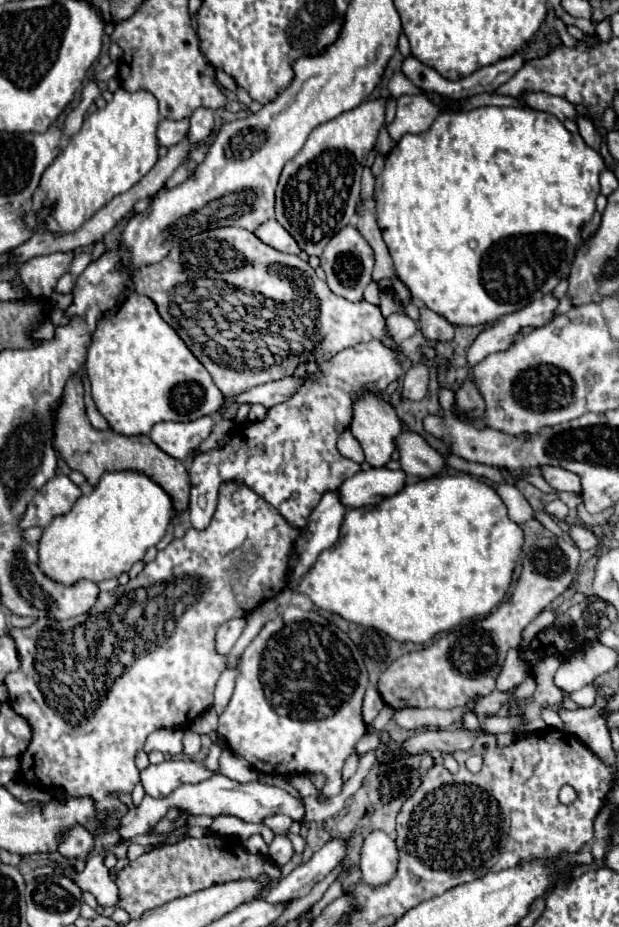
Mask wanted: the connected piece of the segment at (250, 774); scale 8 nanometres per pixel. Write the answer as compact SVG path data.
M232 751L222 753L220 773L226 775L228 779L234 779L234 781L240 781L240 783L248 783L248 781L258 779L258 773L252 769L252 765L248 765L248 761L244 761L244 757L240 757Z

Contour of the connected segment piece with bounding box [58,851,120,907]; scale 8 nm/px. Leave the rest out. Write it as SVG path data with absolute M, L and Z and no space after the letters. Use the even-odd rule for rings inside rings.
M102 851L102 853L94 855L94 857L90 857L86 861L86 869L82 873L76 873L74 867L58 869L66 877L72 877L82 891L92 893L100 907L116 907L118 899L120 899L118 887L116 887L114 881L110 881L108 867L104 865L104 859L106 859L108 853L110 851Z

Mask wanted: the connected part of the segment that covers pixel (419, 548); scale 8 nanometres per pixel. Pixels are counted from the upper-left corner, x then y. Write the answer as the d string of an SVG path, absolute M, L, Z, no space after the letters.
M458 473L458 475L442 475L442 477L432 477L432 479L420 479L418 483L408 483L404 485L402 491L398 491L392 497L384 499L384 509L376 507L376 505L366 505L366 507L358 507L358 509L348 509L340 527L340 537L338 543L332 545L330 549L322 551L322 555L318 557L318 561L310 567L310 571L304 575L304 579L298 583L298 591L306 593L316 607L338 613L340 617L344 617L346 621L352 623L360 623L364 627L372 627L378 631L384 631L386 635L390 635L396 641L412 641L412 643L426 643L430 641L434 635L452 630L460 625L464 619L472 619L478 615L488 615L508 593L508 587L512 583L512 573L516 567L516 561L522 553L522 545L524 545L524 531L520 529L518 523L514 523L508 517L506 505L500 499L500 495L486 485L480 479L474 479L472 475L466 473Z

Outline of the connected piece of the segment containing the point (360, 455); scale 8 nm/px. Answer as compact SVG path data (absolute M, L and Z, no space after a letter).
M348 429L338 437L338 451L340 451L344 457L356 461L356 463L362 463L362 461L364 461L364 451L362 451L360 443L354 439L354 435L352 435Z

